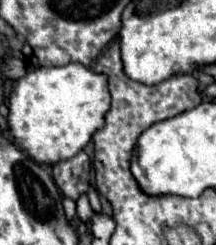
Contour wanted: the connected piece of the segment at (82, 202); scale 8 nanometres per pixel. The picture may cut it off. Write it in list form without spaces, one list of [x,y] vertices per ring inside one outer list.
[[[81,194],[81,198],[77,200],[77,216],[81,222],[87,222],[91,216],[93,216],[93,210],[89,206],[89,198],[87,194]]]

